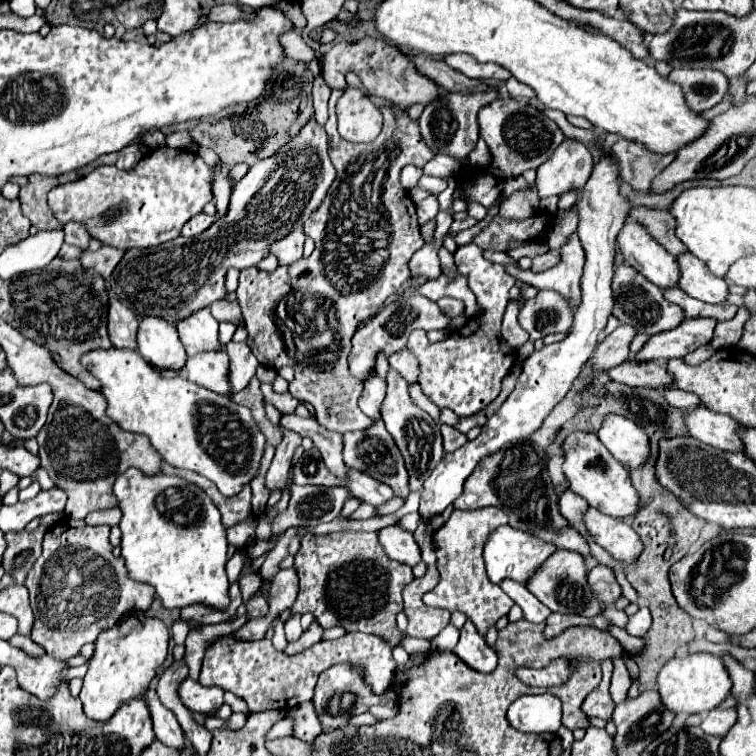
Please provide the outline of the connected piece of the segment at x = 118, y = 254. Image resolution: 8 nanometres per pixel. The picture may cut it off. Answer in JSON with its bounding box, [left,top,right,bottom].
[80,245,124,279]

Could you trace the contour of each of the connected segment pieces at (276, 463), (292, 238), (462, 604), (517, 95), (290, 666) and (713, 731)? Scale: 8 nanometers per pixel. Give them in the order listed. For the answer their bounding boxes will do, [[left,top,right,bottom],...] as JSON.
[[264,431,302,493],[270,229,304,265],[424,507,514,637],[506,77,536,99],[200,633,396,713],[702,707,738,737]]

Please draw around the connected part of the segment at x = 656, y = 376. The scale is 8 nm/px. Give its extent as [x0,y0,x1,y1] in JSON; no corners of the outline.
[608,359,672,389]

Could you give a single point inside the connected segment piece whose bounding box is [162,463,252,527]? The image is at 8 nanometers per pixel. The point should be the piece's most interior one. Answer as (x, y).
(233, 509)

